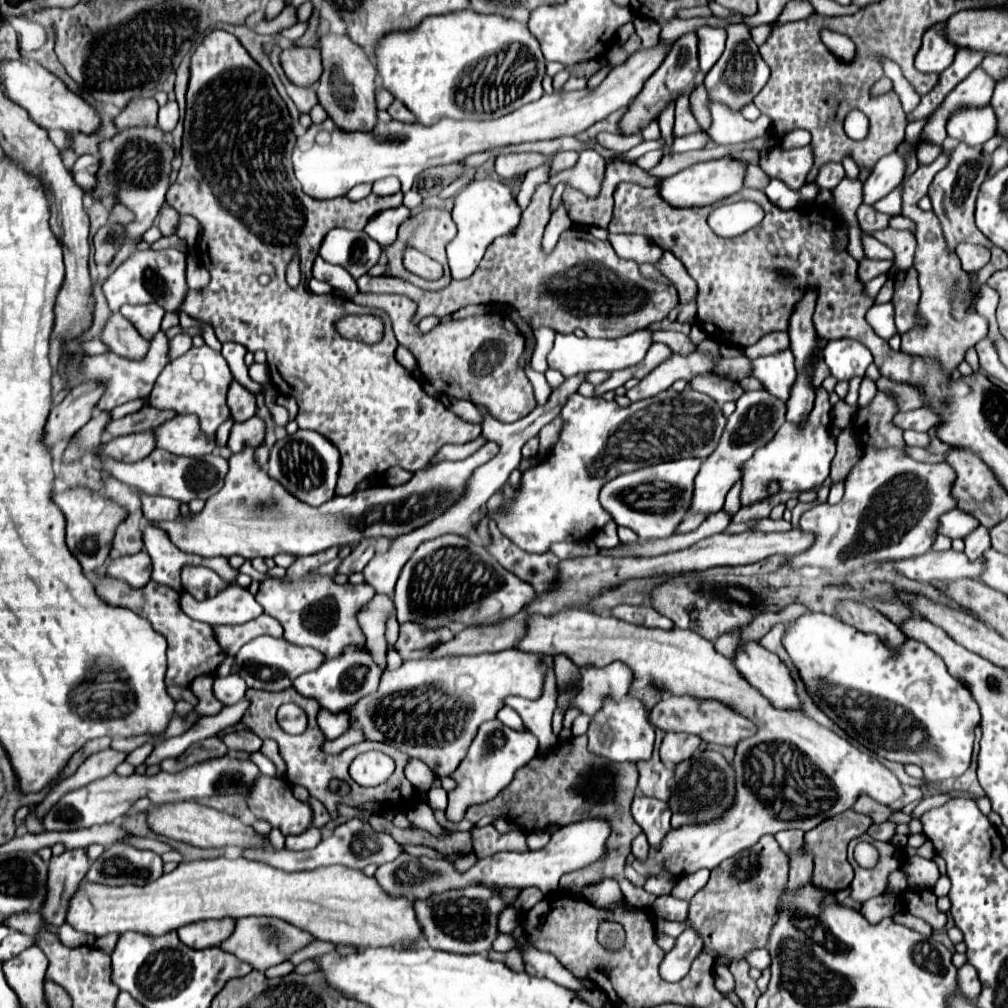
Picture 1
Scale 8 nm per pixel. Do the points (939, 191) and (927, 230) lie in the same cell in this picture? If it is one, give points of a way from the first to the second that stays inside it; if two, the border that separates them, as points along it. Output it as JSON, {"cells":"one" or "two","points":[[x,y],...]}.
{"cells":"two","points":[[933,212],[936,214],[936,217],[940,220],[944,232],[944,237],[946,238],[946,243],[948,244],[949,250],[955,252]]}

